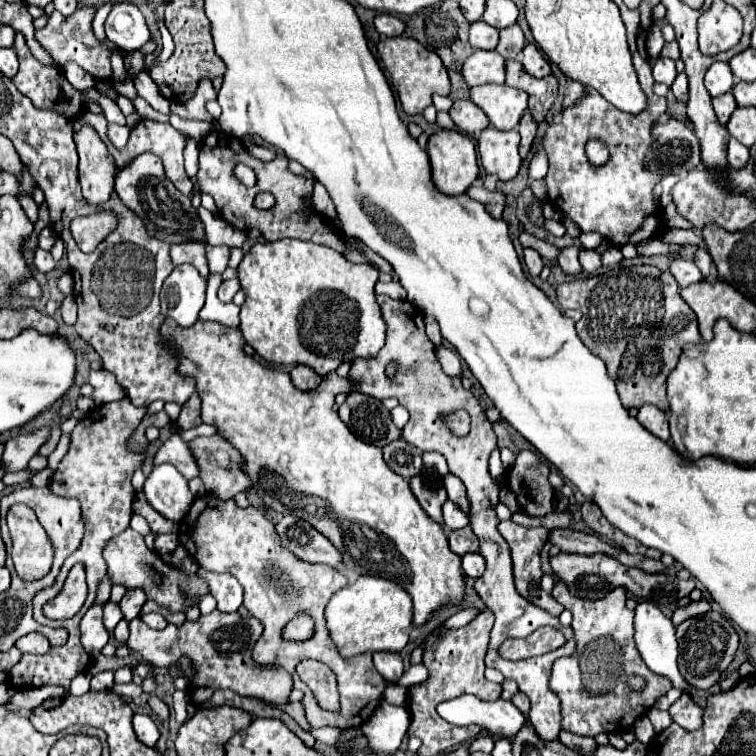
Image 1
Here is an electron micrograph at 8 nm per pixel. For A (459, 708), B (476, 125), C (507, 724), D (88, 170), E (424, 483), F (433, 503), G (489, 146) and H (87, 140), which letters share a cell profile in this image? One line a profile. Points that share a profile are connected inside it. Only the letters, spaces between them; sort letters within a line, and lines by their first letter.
A C
B
D H
E F
G

